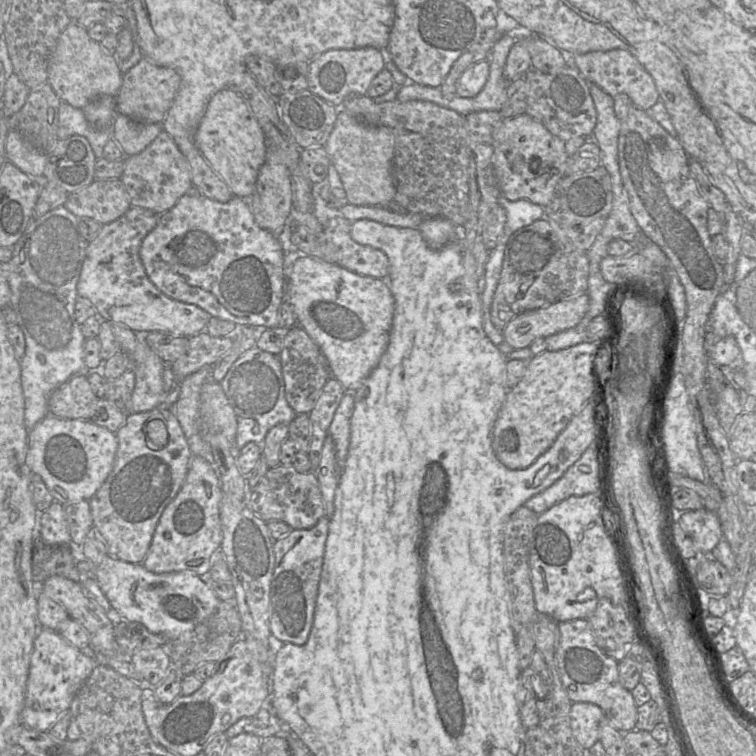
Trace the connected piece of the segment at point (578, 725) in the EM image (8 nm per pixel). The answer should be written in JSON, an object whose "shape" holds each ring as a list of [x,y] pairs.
{"shape":[[[574,702],[570,717],[574,737],[585,751],[592,751],[599,745],[599,727],[605,713],[595,704]]]}

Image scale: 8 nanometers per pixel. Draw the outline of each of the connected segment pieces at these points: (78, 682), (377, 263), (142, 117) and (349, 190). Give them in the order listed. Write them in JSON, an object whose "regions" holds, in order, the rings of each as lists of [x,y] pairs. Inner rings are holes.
{"regions":[[[[37,625],[37,636],[30,657],[21,723],[27,728],[46,732],[70,709],[70,705],[97,662],[90,651],[82,651],[69,644],[58,631]]],[[[342,215],[330,218],[323,225],[323,232],[318,238],[321,252],[332,256],[334,263],[360,275],[387,280],[389,260],[380,249],[355,242],[350,235],[351,223]]],[[[143,57],[122,76],[122,85],[116,96],[117,111],[140,122],[162,124],[176,97],[180,81],[175,70]]],[[[338,110],[324,148],[339,174],[347,202],[357,206],[378,206],[394,200],[394,144],[394,136],[389,128],[366,124],[346,111]]]]}

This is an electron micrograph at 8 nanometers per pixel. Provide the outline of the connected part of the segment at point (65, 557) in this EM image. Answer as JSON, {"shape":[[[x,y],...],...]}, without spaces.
{"shape":[[[38,537],[34,541],[32,555],[33,581],[43,583],[54,575],[79,583],[83,579],[69,547],[48,546]]]}

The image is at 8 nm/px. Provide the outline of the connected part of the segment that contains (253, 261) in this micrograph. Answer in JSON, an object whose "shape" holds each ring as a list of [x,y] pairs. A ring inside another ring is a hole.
{"shape":[[[192,186],[170,210],[159,215],[157,225],[143,239],[139,254],[148,278],[166,296],[183,303],[194,304],[212,317],[231,321],[238,327],[280,329],[280,306],[286,298],[283,248],[277,237],[256,224],[249,200],[233,196],[228,202],[221,203],[205,197]]]}

